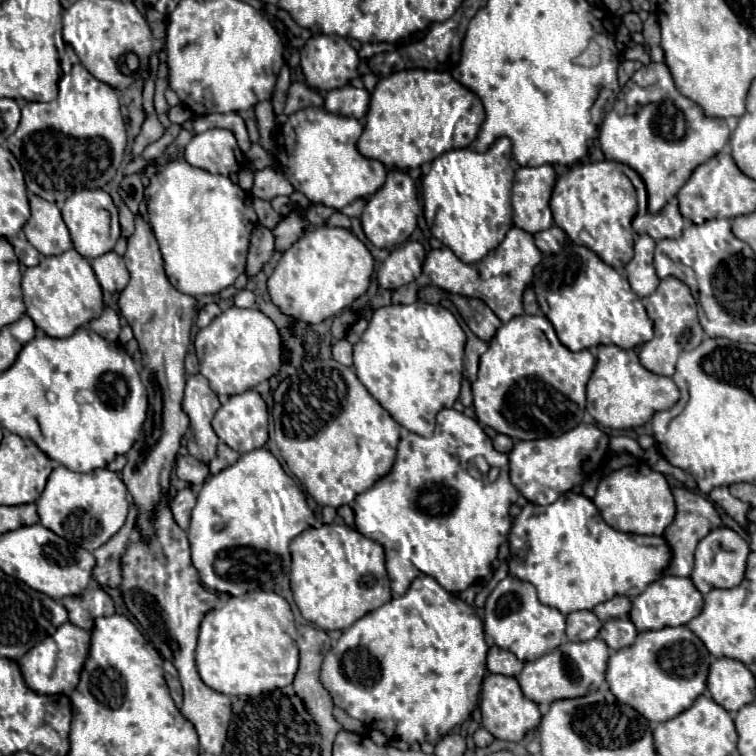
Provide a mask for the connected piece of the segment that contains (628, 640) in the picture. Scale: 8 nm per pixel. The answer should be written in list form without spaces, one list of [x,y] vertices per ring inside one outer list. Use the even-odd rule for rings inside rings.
[[[609,619],[603,623],[599,631],[599,639],[603,639],[611,649],[629,647],[637,637],[637,629],[629,619]]]

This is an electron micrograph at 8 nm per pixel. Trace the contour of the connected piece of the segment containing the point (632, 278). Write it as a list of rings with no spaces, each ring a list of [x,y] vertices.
[[[637,235],[635,257],[625,267],[629,285],[639,297],[649,297],[659,285],[659,277],[653,265],[653,249],[655,241],[649,235]]]

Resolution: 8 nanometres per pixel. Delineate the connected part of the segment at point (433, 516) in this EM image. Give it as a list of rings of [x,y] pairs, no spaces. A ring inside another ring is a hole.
[[[443,409],[437,415],[437,427],[433,435],[421,437],[407,433],[399,441],[391,471],[375,481],[373,487],[355,497],[355,527],[361,535],[377,541],[385,549],[393,595],[403,595],[417,575],[429,575],[445,591],[455,593],[465,591],[473,581],[485,577],[491,571],[491,563],[495,561],[501,543],[507,541],[511,525],[509,509],[517,497],[519,493],[509,481],[507,455],[495,451],[491,439],[475,419],[455,409]],[[477,457],[483,457],[489,465],[487,473],[473,473],[473,463]]]

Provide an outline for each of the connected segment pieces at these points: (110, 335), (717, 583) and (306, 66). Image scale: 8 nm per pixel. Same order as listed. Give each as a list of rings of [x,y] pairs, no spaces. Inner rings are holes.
[[[107,307],[107,309],[101,313],[101,317],[93,319],[93,321],[89,323],[89,329],[95,331],[97,335],[105,337],[107,341],[117,341],[117,337],[119,337],[121,331],[121,319],[118,311]]]
[[[717,527],[711,533],[707,533],[697,545],[691,581],[695,583],[695,587],[701,593],[709,593],[709,589],[715,589],[715,587],[723,587],[723,589],[737,587],[743,581],[743,575],[745,575],[747,555],[749,555],[749,545],[743,537],[739,537],[733,529]]]
[[[315,35],[300,50],[300,66],[307,79],[307,85],[317,91],[331,91],[347,85],[351,79],[359,75],[357,65],[359,65],[359,55],[347,43],[347,39],[339,35]]]

